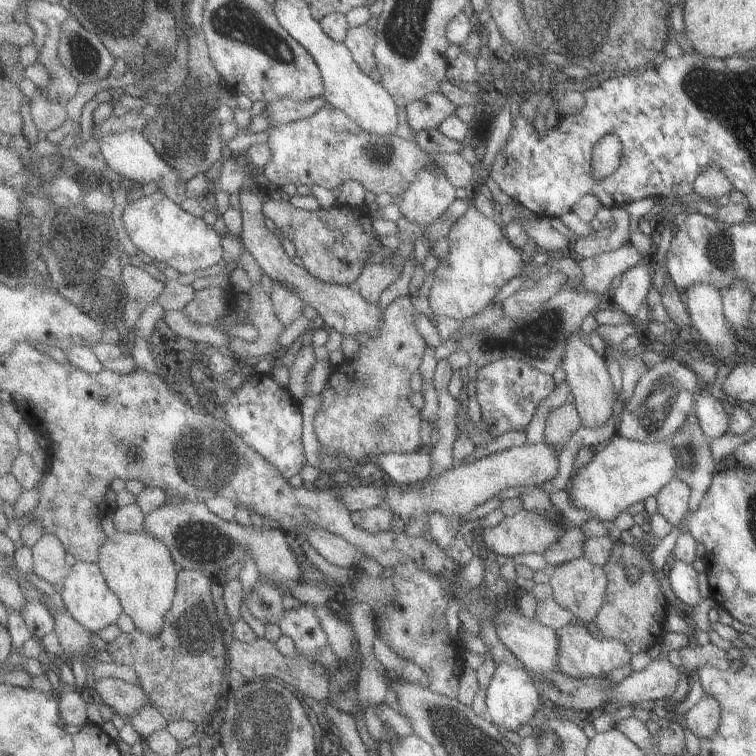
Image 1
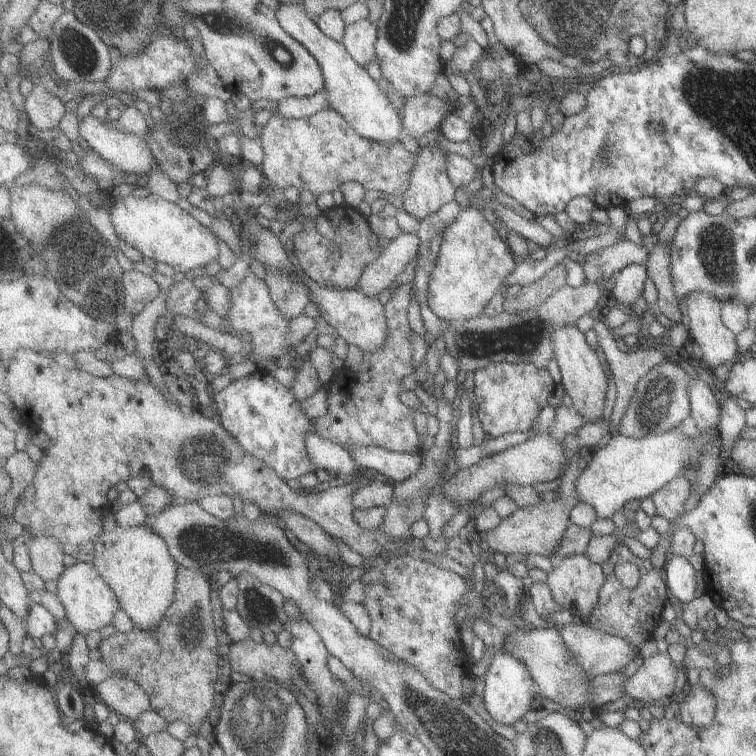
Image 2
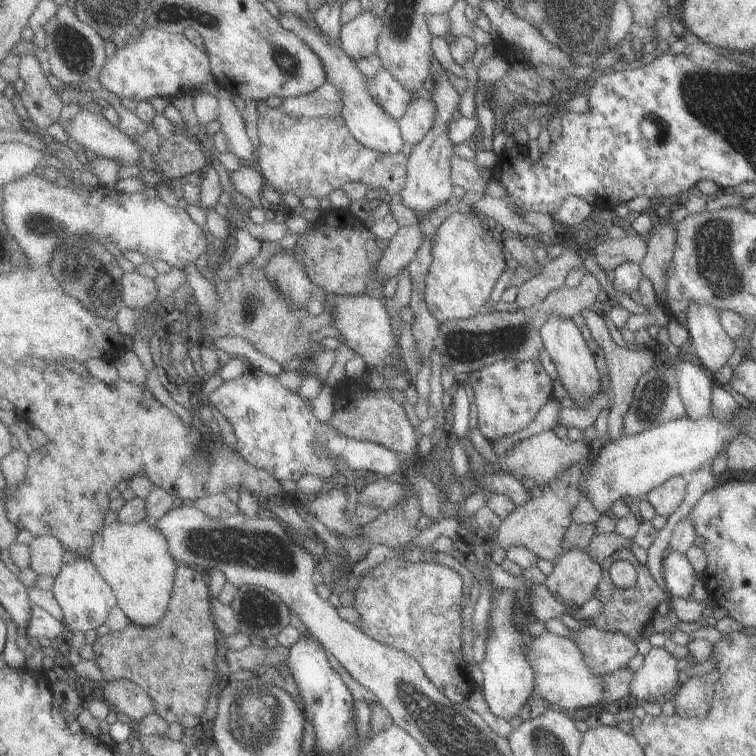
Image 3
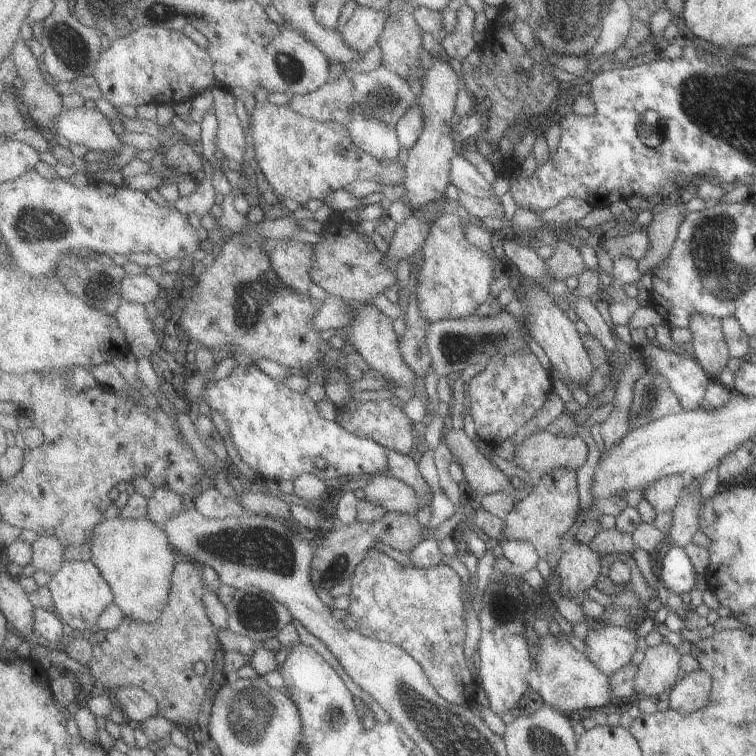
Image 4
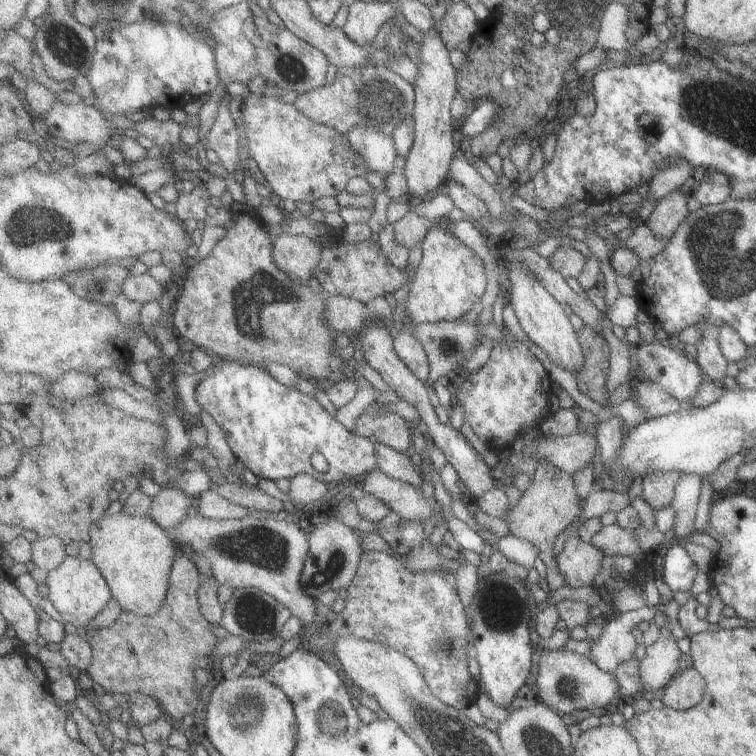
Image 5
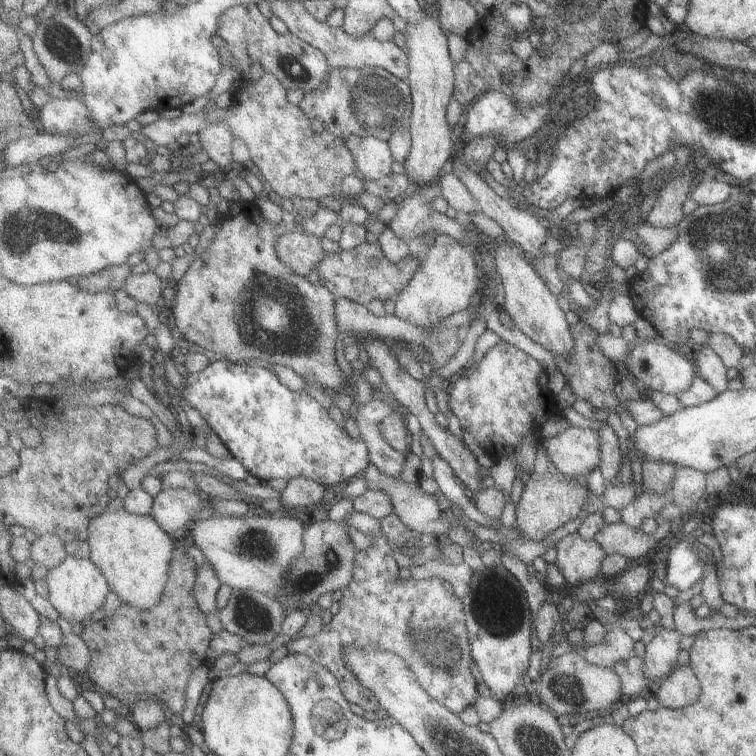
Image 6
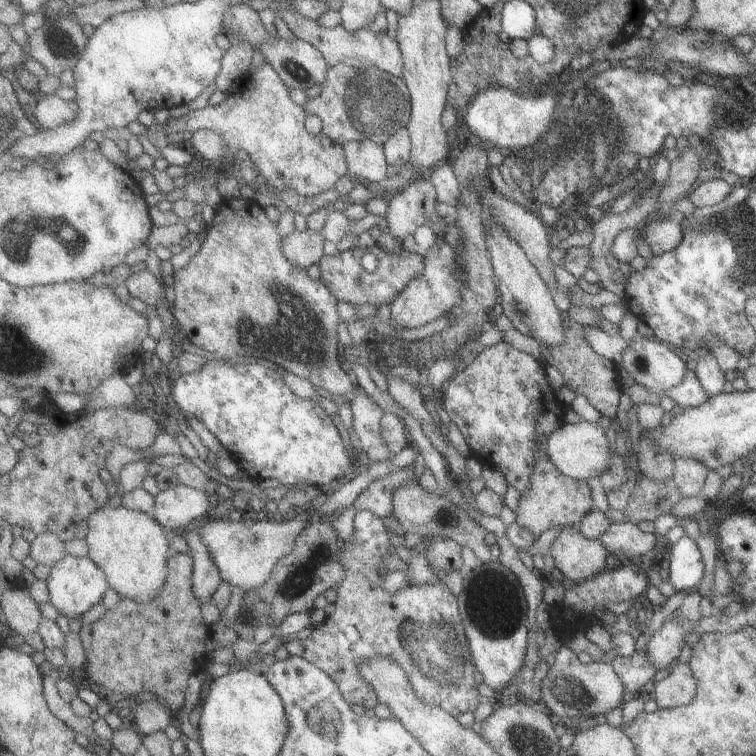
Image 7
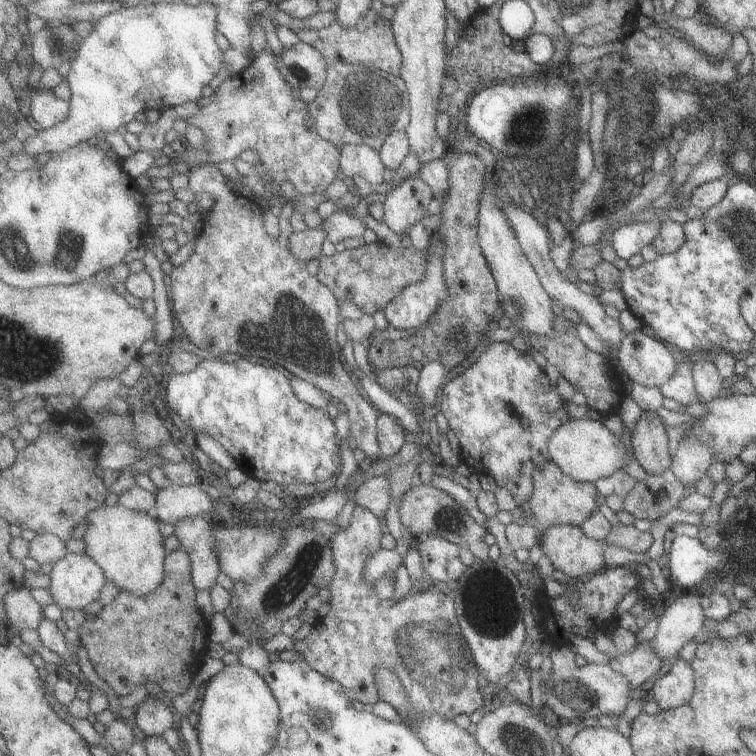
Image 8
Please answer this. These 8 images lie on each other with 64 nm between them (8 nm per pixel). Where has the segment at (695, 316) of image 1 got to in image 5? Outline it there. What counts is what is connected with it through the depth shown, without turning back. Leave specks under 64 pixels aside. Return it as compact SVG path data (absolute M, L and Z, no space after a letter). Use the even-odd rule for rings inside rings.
M699 324L699 330L703 338L697 342L697 358L695 362L701 366L705 380L717 382L723 386L723 380L727 378L727 358L723 356L719 336L721 328L719 326L709 326L709 324Z

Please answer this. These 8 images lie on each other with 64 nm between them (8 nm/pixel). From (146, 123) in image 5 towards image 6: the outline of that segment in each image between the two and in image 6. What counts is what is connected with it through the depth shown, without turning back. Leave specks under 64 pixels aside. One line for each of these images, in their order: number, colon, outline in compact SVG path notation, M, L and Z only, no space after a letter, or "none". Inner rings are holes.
6: M265 70L261 80L251 82L245 78L237 84L227 108L215 106L197 114L183 114L175 120L157 120L143 128L143 136L155 146L167 146L181 134L199 134L209 126L227 128L233 132L235 140L239 138L249 148L251 160L261 168L263 180L273 188L273 192L287 200L289 196L319 200L339 194L343 180L357 172L357 162L343 138L331 134L329 130L323 130L321 134L311 132L309 120L311 118L301 106L287 100L287 86L281 78Z

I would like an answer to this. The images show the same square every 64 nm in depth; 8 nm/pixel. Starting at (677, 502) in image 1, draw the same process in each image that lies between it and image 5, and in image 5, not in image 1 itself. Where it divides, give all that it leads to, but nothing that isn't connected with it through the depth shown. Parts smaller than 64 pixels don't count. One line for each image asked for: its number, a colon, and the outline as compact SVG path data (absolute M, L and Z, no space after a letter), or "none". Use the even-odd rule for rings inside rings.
2: M677 476L675 480L671 480L671 484L665 484L663 488L659 488L659 492L653 492L649 498L657 508L657 516L663 516L671 522L683 512L683 506L689 496L691 496L689 478Z
3: M673 476L671 480L663 482L659 488L647 492L645 500L655 508L659 516L671 516L685 500L689 476Z
4: M673 474L673 476L663 476L651 484L645 486L645 500L655 508L657 514L667 512L677 506L681 490L687 482L685 474Z
5: M651 470L643 478L643 498L655 506L655 510L663 510L673 504L675 488L681 480L681 472L661 472Z

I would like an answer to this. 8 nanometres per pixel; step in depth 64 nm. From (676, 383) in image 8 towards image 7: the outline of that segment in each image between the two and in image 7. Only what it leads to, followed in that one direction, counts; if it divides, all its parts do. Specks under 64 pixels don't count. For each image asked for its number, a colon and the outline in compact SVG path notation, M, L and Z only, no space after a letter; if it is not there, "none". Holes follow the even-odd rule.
7: M689 370L685 380L673 388L669 388L665 392L667 398L673 398L679 402L681 410L693 410L693 408L699 408L703 404L707 404L711 400L709 392L701 386L701 380L697 378L697 372L695 370Z

